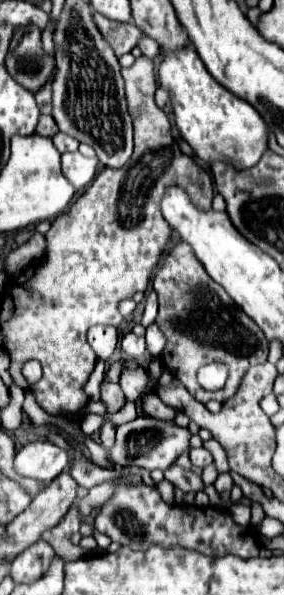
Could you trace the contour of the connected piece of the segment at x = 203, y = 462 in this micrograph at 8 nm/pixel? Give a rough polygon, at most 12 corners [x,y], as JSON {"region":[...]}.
{"region":[[191,448],[191,464],[205,468],[213,462],[205,448]]}

